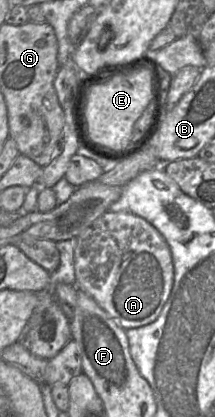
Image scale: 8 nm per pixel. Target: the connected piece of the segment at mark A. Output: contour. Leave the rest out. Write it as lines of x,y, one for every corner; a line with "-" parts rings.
108,210
77,237
75,275
77,288
88,293
111,318
128,330
158,318
173,287
174,265
169,245
154,226
132,213

